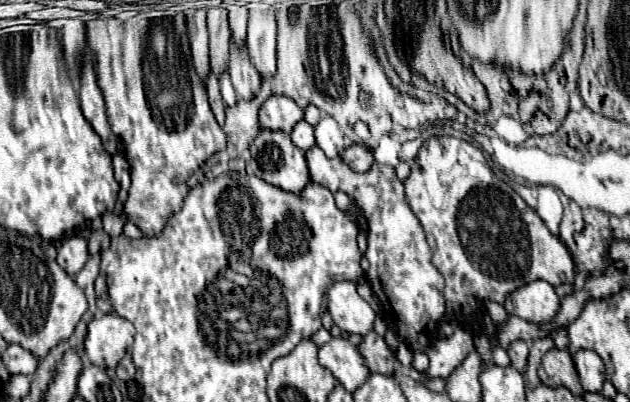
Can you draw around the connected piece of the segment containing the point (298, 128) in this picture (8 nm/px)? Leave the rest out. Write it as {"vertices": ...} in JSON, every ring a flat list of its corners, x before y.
{"vertices":[[305,120,297,122,295,128,293,128,293,132,291,132,291,140,293,140,293,144,295,144,297,148,309,150,309,148,315,144,315,138,313,138,313,126,307,124]]}

